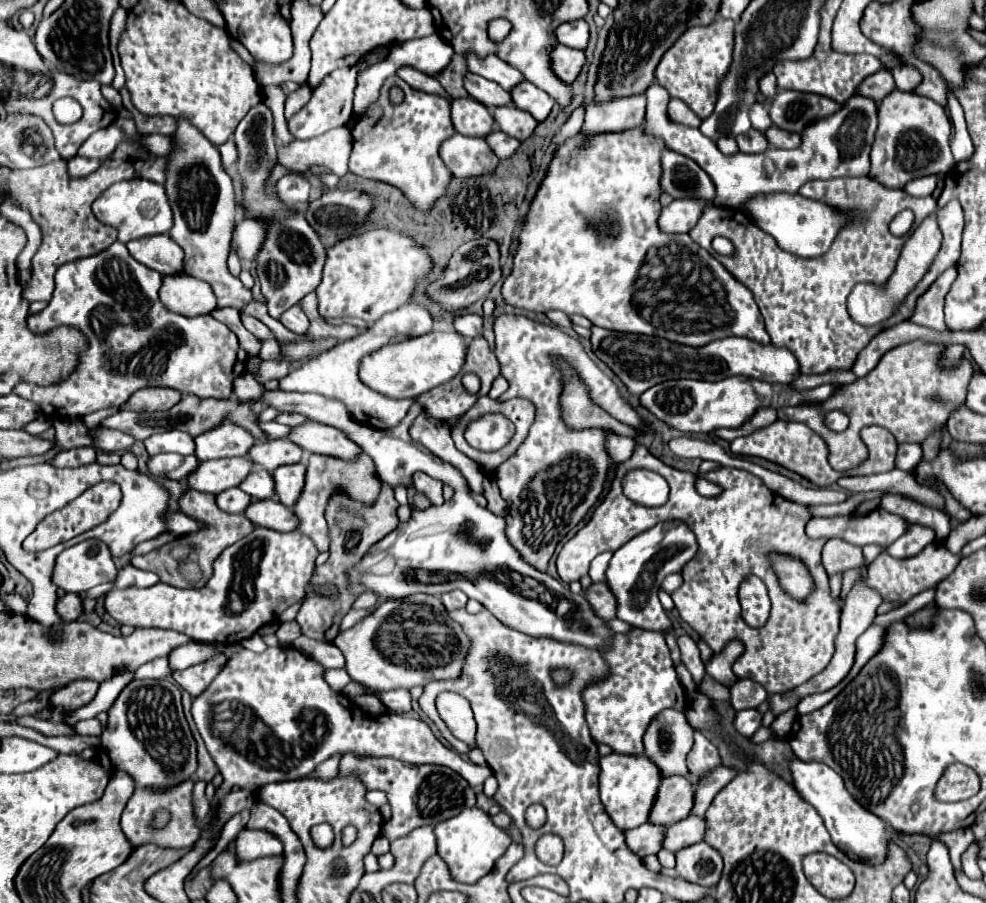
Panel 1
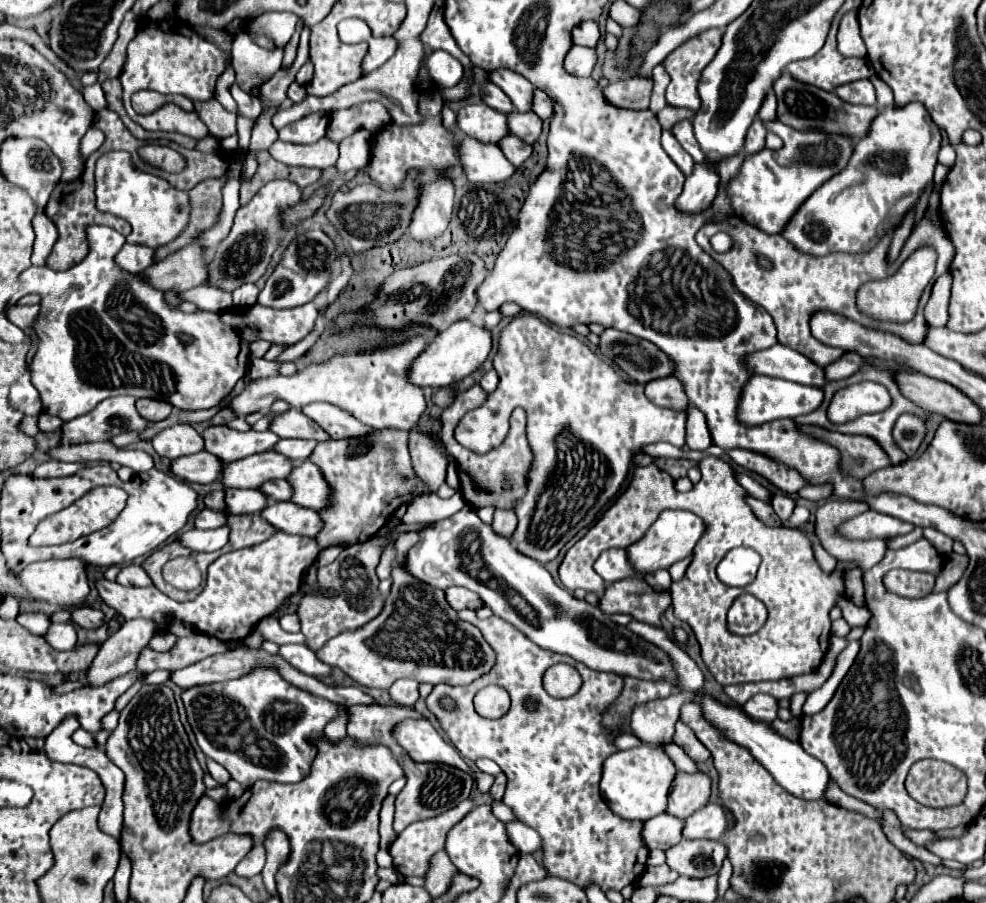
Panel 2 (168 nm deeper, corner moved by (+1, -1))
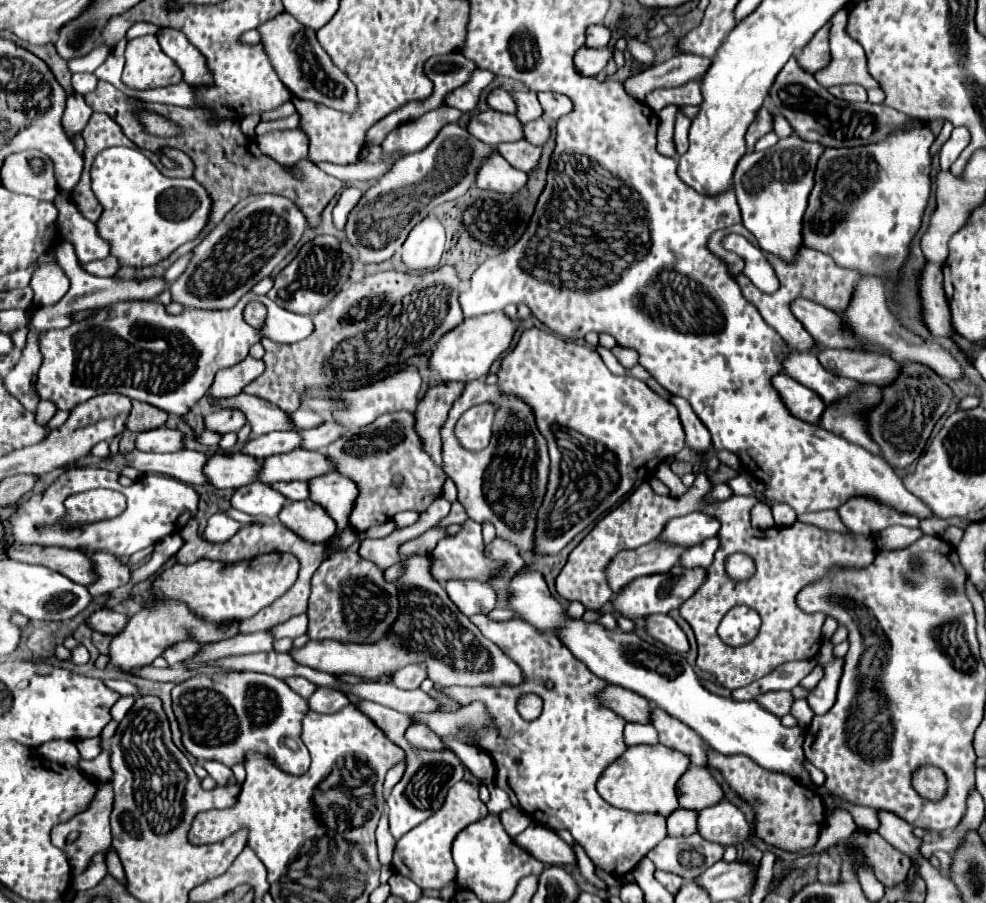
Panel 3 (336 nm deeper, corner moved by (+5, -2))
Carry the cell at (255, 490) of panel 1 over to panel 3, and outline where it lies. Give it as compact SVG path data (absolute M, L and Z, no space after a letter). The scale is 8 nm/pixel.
M289 481L289 483L273 483L273 489L277 489L283 497L287 497L289 501L303 501L309 497L309 489L307 483L303 481Z

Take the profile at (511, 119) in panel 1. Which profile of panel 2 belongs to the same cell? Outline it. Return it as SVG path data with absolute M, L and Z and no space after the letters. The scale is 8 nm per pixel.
M511 112L509 116L509 130L519 136L521 140L525 140L527 144L535 144L535 140L539 138L541 134L541 128L543 128L543 122L541 118L535 114L535 112Z

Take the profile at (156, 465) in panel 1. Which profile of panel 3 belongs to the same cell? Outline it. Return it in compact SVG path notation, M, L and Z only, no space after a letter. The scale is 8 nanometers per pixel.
M215 453L207 459L203 475L217 489L237 489L253 483L253 473L259 465L261 459L245 457L243 453Z

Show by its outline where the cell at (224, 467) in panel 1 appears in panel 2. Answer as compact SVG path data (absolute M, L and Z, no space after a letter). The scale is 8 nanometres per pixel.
M269 450L227 464L221 482L233 482L233 484L225 484L227 488L259 488L263 482L275 478L287 478L293 466L295 466L293 460L289 460L287 456L275 450Z

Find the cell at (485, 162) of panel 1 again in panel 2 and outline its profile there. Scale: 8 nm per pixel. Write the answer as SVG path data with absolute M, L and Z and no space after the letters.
M463 136L457 154L463 162L467 180L473 184L507 182L515 174L515 166L505 158L497 144L483 144L471 136Z

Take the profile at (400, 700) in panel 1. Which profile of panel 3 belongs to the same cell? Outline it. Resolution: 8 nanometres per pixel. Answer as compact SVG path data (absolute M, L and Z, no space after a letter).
M407 665L405 669L401 669L393 675L393 683L399 689L419 689L423 679L425 679L425 667L423 665Z

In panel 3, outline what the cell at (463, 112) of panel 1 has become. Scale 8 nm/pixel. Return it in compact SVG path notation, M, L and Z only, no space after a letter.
M493 109L473 113L467 123L467 131L491 147L497 147L499 143L505 143L505 141L523 139L521 123L517 121L517 117L509 113L499 113Z

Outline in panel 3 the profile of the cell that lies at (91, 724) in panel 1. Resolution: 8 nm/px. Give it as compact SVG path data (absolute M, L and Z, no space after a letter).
M121 697L113 707L111 707L111 717L115 721L121 721L125 717L125 713L131 709L133 705L133 697Z

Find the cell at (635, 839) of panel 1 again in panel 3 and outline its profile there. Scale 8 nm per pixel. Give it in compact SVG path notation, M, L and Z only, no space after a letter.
M675 809L671 815L667 815L667 835L679 837L679 835L691 835L697 831L697 811L689 809Z

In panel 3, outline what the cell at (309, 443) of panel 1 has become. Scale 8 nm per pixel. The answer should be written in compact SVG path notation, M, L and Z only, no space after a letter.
M239 393L229 399L219 399L213 401L213 407L223 407L223 405L233 405L233 409L241 409L251 423L251 429L255 435L265 435L271 431L301 431L291 417L277 409L277 405L271 405L269 401L261 401L259 397Z

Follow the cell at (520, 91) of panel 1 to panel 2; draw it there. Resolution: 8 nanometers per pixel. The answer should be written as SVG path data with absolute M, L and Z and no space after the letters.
M535 90L533 112L535 112L541 120L547 120L547 118L553 116L553 102L551 102L551 98L549 98L543 90Z

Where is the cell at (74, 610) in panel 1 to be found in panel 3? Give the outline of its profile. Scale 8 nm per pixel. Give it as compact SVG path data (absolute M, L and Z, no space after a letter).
M99 609L99 611L91 613L85 623L87 623L87 627L91 627L93 631L107 633L107 635L115 635L115 633L119 633L119 631L125 627L127 617L121 615L121 613L111 611L111 609Z

